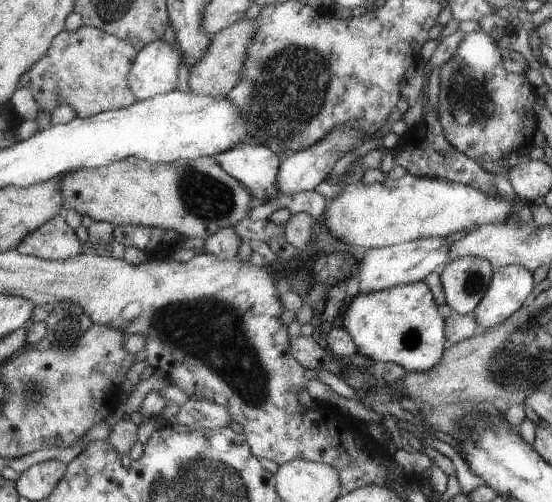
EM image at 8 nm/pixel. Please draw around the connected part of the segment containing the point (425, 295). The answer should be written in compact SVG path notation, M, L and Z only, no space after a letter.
M422 281L394 286L387 290L357 294L345 311L343 328L352 338L357 353L374 360L378 366L393 362L401 366L405 373L431 370L431 367L439 363L447 349L443 333L443 317L437 313L437 303L433 301L431 291Z

